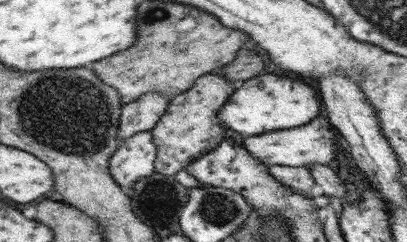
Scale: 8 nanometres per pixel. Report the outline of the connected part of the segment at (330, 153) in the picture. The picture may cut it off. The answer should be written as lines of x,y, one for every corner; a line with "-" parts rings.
317,116
300,127
248,136
244,140
239,139
239,144
246,149
246,153
252,159
258,159
260,163
267,166
302,167
312,164
326,165
332,159
336,159
336,154
338,154
338,143
334,129
327,117

